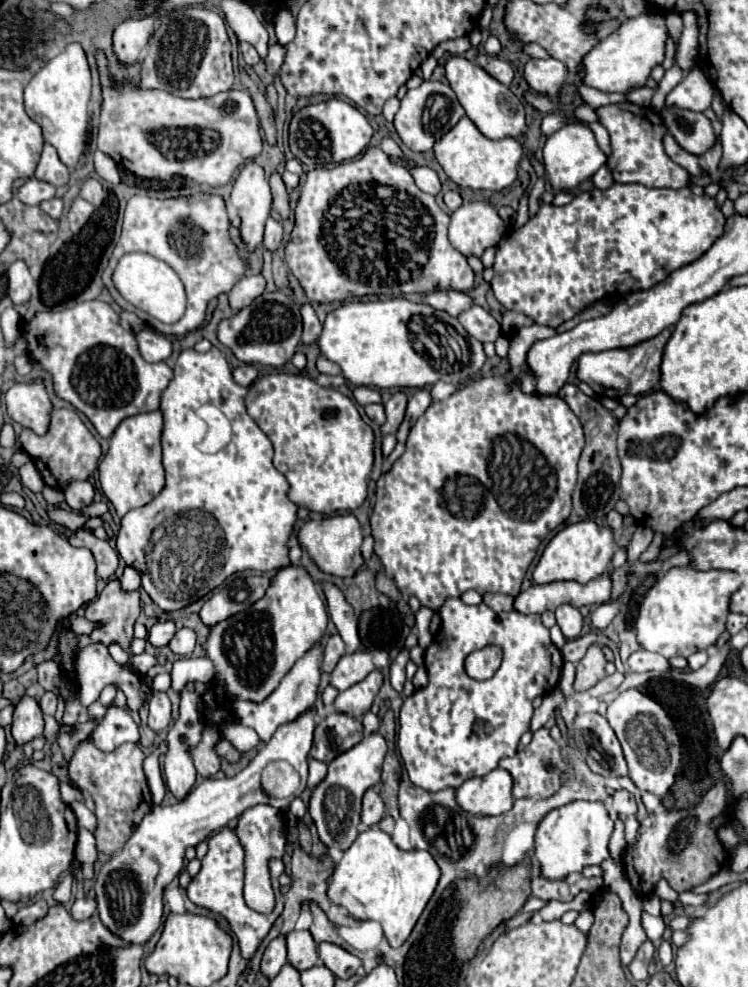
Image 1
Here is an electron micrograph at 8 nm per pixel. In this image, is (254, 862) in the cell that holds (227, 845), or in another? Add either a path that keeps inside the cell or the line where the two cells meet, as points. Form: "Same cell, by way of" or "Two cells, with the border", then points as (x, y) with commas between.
Two cells, with the border (232, 827), (235, 831), (237, 840), (239, 840), (240, 845), (243, 847), (244, 850), (245, 901)

